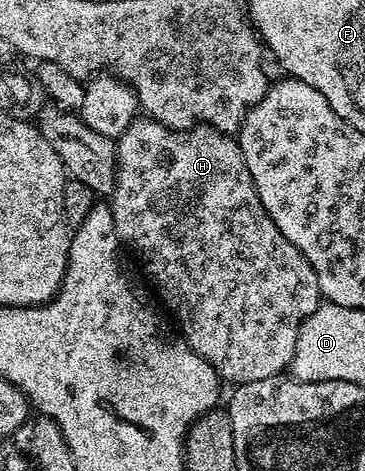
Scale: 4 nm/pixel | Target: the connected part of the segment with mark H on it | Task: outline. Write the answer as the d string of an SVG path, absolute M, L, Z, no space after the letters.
M140 115L126 127L126 131L122 131L120 137L115 138L115 142L116 186L110 194L110 204L116 235L127 248L129 245L140 256L149 279L160 288L160 297L165 305L163 308L165 310L168 308L180 320L178 329L184 340L198 355L202 355L202 359L206 359L206 363L210 363L210 367L214 367L221 382L232 381L233 386L238 386L258 383L258 379L281 376L291 366L294 359L302 323L322 304L318 275L314 275L314 267L310 267L302 251L298 251L298 247L294 247L294 243L290 243L290 239L286 239L286 235L278 231L274 219L270 219L270 215L260 205L258 191L254 187L252 176L244 162L239 140L235 136L220 133L217 129L203 123L187 131L181 131L170 129L161 121L153 121L147 115Z

